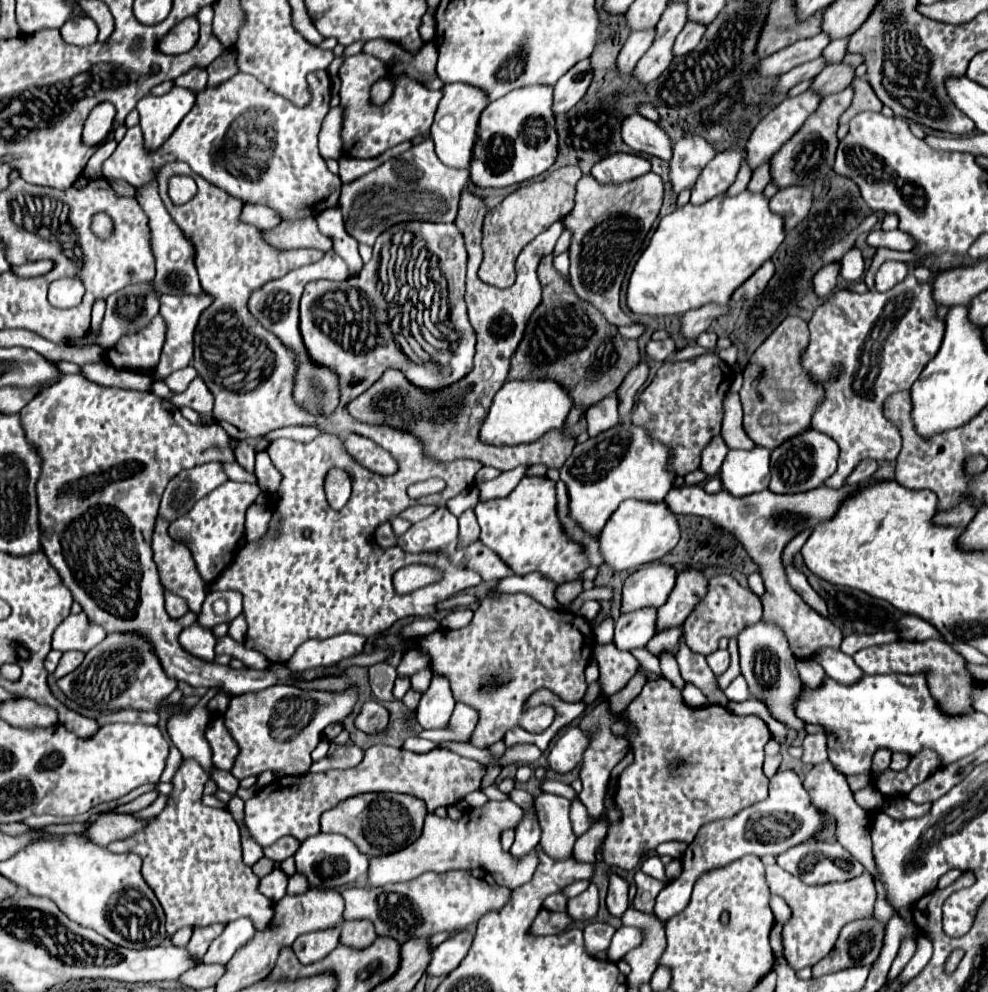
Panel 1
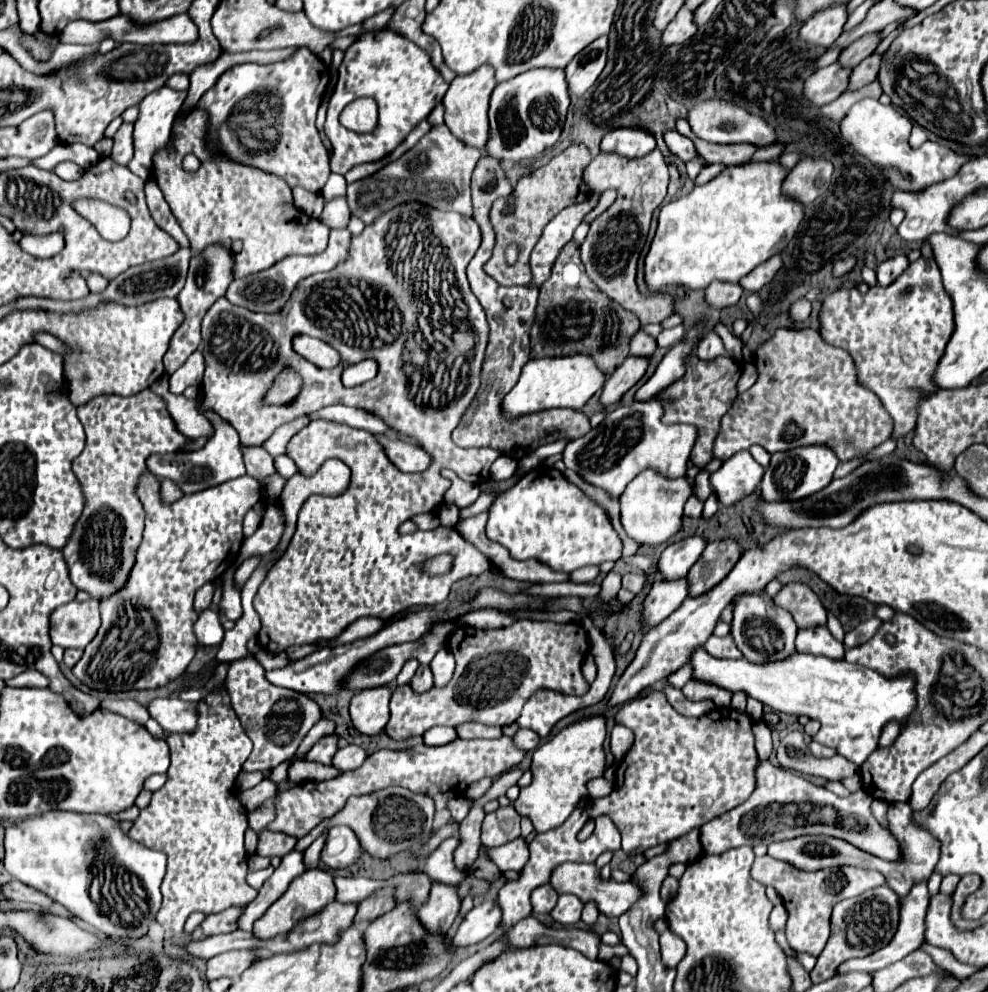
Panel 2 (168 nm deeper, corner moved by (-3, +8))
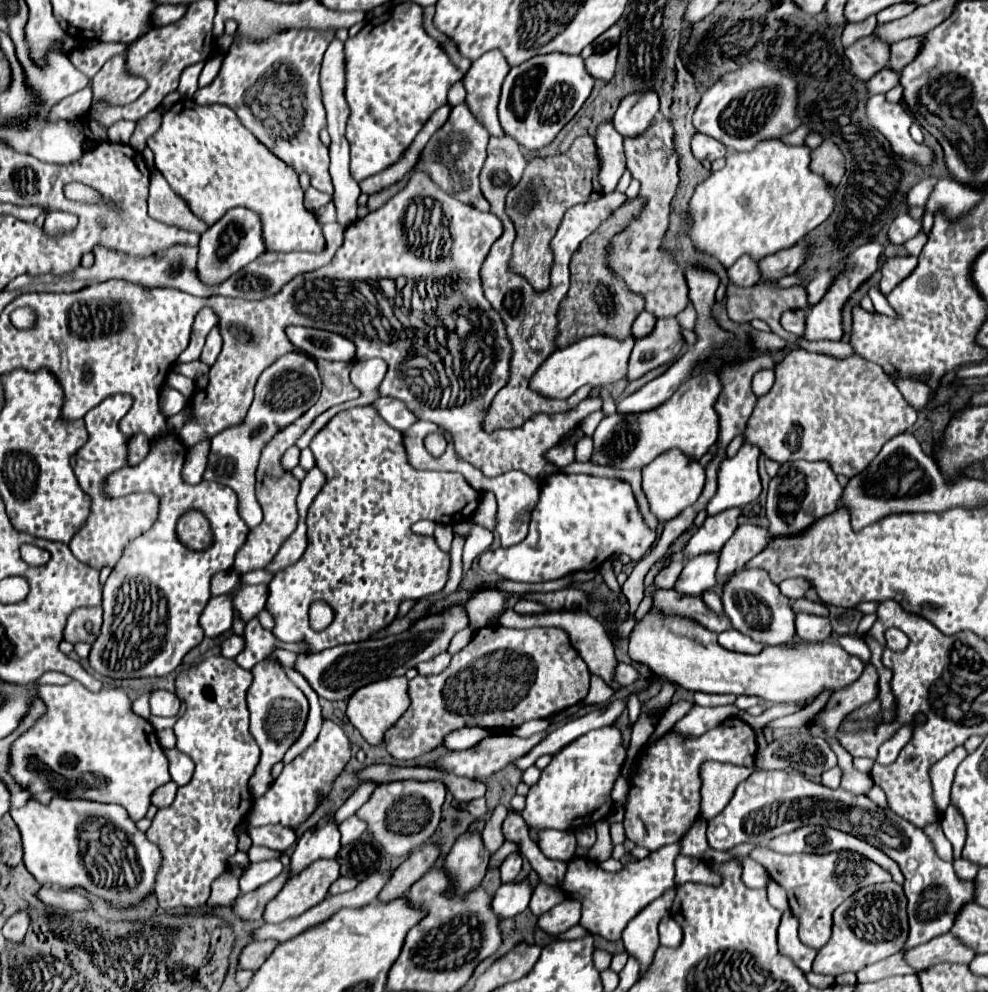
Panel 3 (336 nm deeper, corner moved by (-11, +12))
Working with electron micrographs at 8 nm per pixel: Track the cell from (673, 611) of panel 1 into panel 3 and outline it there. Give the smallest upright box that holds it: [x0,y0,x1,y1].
[716,523,768,581]

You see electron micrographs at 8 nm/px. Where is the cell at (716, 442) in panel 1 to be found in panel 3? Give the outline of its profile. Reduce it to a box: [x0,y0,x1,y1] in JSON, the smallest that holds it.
[744,349,916,479]

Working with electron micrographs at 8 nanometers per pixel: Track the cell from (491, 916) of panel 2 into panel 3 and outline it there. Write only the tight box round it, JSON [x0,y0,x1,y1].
[492,879,534,919]

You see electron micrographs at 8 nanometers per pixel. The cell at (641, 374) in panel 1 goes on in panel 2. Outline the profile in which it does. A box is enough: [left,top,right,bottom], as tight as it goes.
[630,331,656,357]

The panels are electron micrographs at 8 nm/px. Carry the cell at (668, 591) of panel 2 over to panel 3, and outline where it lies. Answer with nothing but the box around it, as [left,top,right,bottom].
[676,553,718,595]

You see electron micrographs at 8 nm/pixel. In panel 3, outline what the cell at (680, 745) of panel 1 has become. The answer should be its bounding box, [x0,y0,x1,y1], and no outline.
[624,717,758,851]

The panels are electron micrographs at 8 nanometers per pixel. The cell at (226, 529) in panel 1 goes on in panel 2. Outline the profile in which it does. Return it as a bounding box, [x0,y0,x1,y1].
[76,473,260,693]

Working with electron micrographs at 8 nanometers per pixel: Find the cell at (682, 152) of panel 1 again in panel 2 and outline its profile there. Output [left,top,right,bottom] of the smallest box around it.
[688,101,776,145]

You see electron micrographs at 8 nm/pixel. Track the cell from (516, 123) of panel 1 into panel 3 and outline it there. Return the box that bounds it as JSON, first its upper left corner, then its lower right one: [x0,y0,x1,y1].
[498,53,594,149]

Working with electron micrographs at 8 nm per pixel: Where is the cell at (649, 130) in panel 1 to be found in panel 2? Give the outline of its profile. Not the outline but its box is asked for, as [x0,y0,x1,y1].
[664,129,696,161]

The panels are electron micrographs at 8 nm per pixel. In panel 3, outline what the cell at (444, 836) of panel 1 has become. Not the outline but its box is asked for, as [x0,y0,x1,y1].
[538,829,576,861]

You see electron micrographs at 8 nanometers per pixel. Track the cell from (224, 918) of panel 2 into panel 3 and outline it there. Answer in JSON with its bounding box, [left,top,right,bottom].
[234,869,288,919]

